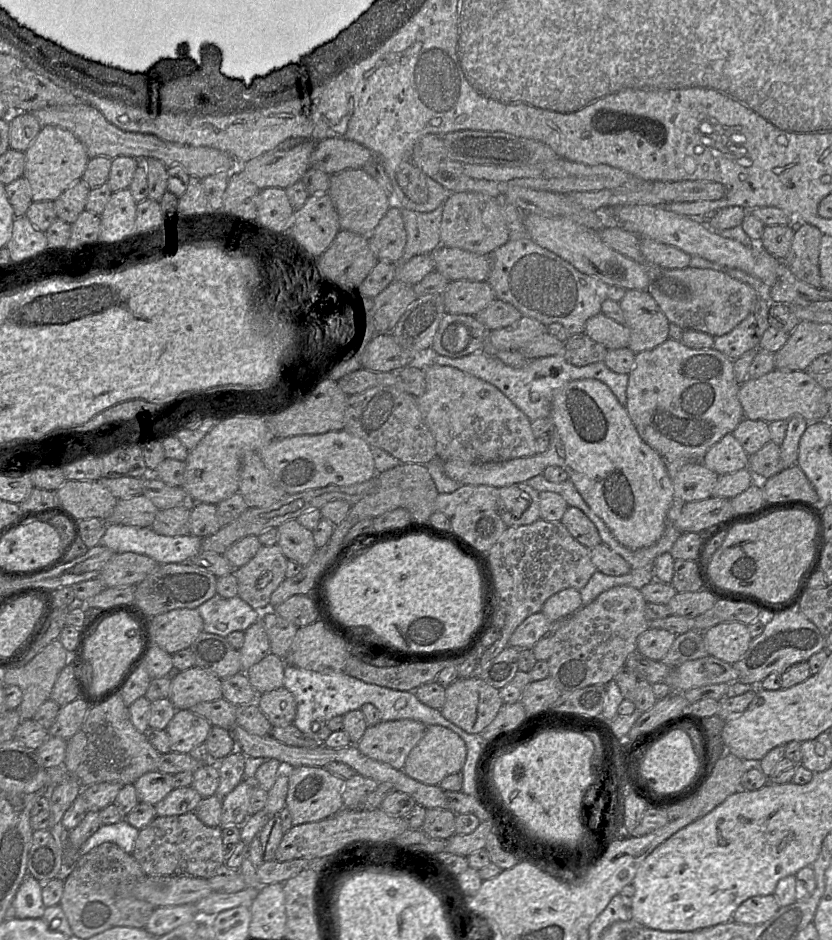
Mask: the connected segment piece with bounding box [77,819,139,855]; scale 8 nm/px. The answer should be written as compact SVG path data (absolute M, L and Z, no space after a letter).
M122 819L115 824L101 825L80 847L77 855L87 854L93 848L106 842L114 843L125 852L131 854L138 834L139 830L130 825L126 819Z

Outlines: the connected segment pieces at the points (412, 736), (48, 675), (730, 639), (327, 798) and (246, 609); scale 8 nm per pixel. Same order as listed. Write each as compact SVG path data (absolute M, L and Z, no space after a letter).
M411 719L382 721L368 726L356 746L372 759L403 769L409 753L424 736L426 729L424 723Z
M57 639L27 664L1 674L4 686L17 686L22 691L22 702L17 709L22 720L33 719L40 706L50 699L57 677L69 660L70 653Z
M723 622L703 632L709 655L729 664L738 662L749 648L752 637L747 625L741 622Z
M298 766L284 770L288 770L289 776L286 806L290 810L293 826L323 820L343 809L343 778L330 773L322 766Z
M215 595L197 608L203 619L203 631L227 637L234 631L245 632L261 619L262 611L252 608L238 595L223 598Z

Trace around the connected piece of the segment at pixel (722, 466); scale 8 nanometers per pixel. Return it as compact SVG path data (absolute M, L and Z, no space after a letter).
M726 434L709 448L702 463L716 474L725 475L748 468L749 455L732 434Z

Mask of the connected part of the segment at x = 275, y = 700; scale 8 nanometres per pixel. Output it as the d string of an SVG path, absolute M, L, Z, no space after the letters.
M285 687L259 694L256 703L273 727L293 724L297 704L293 694Z

